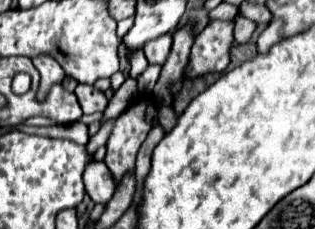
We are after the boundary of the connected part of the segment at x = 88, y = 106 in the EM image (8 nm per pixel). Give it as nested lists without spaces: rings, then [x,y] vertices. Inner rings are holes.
[[[79,84],[74,93],[78,95],[78,103],[80,103],[80,107],[82,107],[84,113],[102,111],[108,105],[108,99],[104,97],[104,93],[98,91],[98,89],[94,89],[91,85]]]

